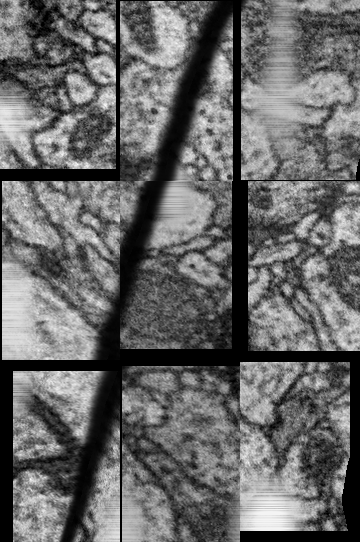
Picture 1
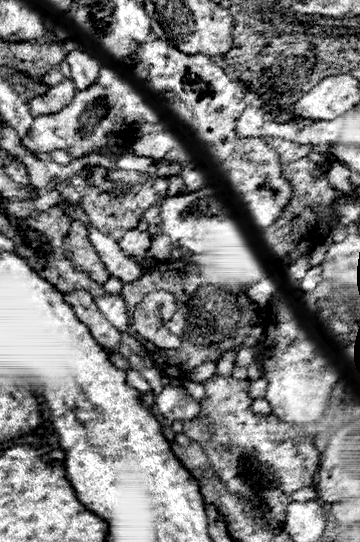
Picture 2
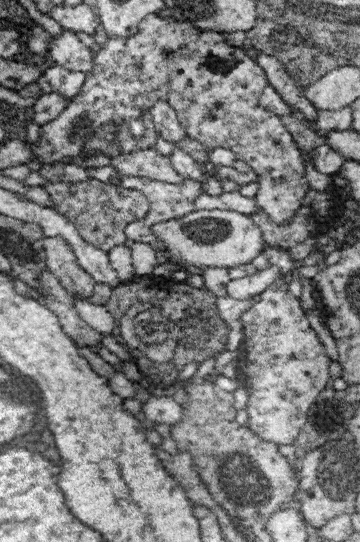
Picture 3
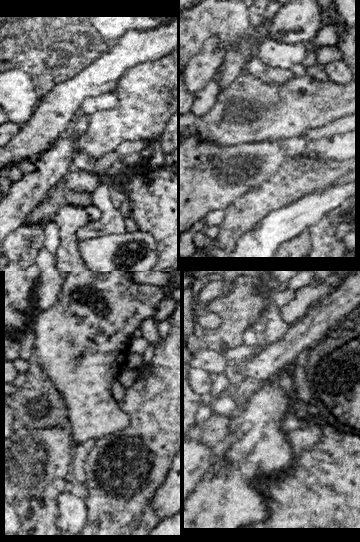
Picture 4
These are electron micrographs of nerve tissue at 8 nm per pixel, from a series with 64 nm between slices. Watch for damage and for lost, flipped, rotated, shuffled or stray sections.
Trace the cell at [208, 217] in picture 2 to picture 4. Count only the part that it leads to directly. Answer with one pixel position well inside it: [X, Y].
[115, 259]

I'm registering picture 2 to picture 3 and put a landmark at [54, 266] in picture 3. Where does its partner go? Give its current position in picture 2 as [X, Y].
[67, 253]

